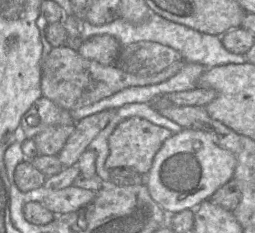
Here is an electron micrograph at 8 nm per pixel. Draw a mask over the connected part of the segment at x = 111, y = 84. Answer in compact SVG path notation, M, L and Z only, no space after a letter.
M70 46L53 47L42 64L42 96L66 110L82 108L129 87L147 86L164 82L181 71L185 64L186 62L182 59L159 73L139 76L124 72L115 64L102 65L96 61L88 60Z

